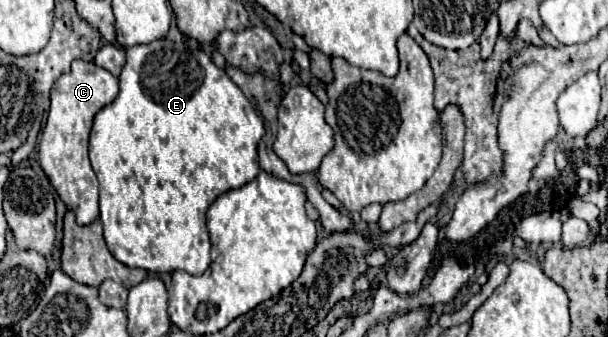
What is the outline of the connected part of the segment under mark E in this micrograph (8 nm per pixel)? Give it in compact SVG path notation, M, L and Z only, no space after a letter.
M168 38L156 40L146 46L130 46L126 48L126 64L122 68L120 80L120 92L116 100L108 106L104 106L96 118L90 132L90 162L98 176L99 182L99 219L104 224L104 238L110 248L110 252L126 266L130 268L144 268L148 272L174 272L174 270L186 270L188 274L200 276L210 266L210 238L206 230L206 210L208 206L226 190L240 188L261 171L258 162L258 142L264 136L264 126L248 98L242 94L242 90L228 78L226 70L218 68L212 58L202 52L200 48L192 50L186 42L172 42Z

